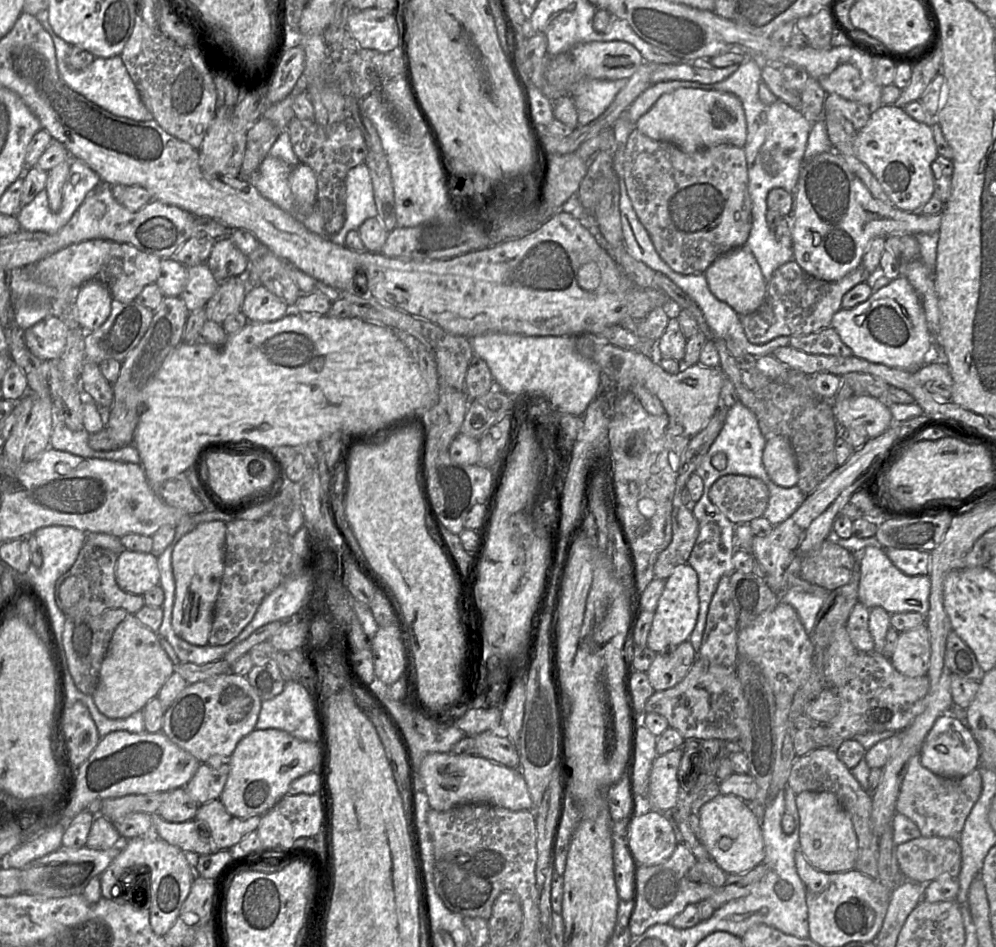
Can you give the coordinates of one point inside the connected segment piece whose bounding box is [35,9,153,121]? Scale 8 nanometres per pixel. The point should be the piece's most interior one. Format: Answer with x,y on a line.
105,82

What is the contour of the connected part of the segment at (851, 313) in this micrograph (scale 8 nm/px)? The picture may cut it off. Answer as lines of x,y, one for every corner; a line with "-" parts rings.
904,275
892,279
889,284
878,289
863,303
853,308
842,307
834,314
831,327
851,348
853,355
867,361
908,371
917,370
929,363
932,334
929,331
920,297

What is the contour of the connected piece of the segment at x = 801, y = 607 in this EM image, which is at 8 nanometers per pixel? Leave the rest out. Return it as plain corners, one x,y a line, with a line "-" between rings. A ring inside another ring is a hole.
789,589
778,596
781,602
791,605
796,610
805,631
811,635
817,623
817,615
827,596
811,594
802,589

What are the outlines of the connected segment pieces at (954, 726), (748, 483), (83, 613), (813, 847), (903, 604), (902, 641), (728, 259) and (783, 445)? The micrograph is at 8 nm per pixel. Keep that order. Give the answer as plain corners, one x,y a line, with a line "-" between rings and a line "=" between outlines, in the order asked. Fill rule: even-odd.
951,714
940,716
927,734
919,752
921,764
937,776
961,778
980,766
979,746
967,725
=
729,474
720,477
711,486
709,498
736,525
763,516
769,490
758,478
=
84,543
73,566
56,581
55,600
66,617
93,618
111,608
123,608
129,614
136,614
142,609
145,605
144,596
125,592
116,581
118,555
108,549
-
71,576
77,576
81,580
82,598
73,607
66,607
61,598
61,587
63,582
=
800,792
795,797
799,814
799,850
817,870
825,873
854,869
857,838
851,818
835,794
830,792
=
879,546
866,547
858,555
860,581
858,602
869,609
882,607
889,614
917,612
926,617
929,611
931,581
928,575
908,576
896,568
=
926,625
899,633
891,663
907,677
927,675
930,663
929,631
=
745,245
719,256
704,272
713,295
730,305
739,315
757,310
767,293
767,281
749,248
=
782,435
767,439
762,462
769,478
778,486
797,485
798,468
790,441

